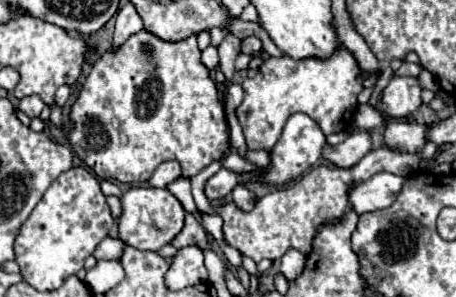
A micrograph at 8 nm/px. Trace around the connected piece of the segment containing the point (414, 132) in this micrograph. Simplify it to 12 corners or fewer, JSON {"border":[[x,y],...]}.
{"border":[[385,119],[385,145],[421,151],[427,125]]}

